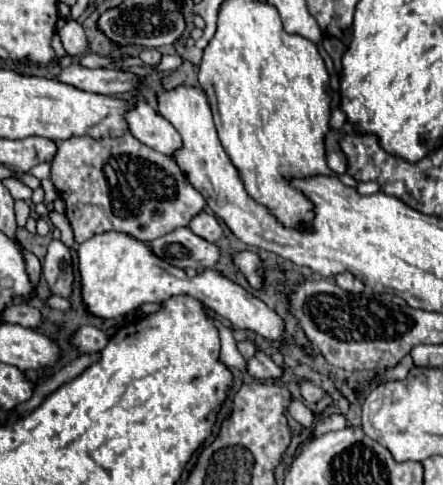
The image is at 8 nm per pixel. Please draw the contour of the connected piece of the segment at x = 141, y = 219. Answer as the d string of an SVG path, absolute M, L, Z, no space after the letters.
M130 132L122 138L92 140L88 136L78 136L58 142L58 154L52 160L52 182L66 202L66 218L78 244L108 230L126 232L142 242L152 242L180 226L188 226L188 222L206 206L204 196L188 182L186 174L172 158L140 144Z

